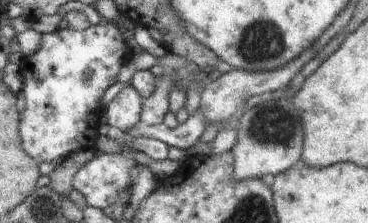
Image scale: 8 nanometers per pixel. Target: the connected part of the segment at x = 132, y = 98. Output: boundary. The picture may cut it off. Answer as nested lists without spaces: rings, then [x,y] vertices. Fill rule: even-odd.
[[[133,86],[125,87],[117,93],[107,109],[102,112],[114,133],[127,132],[139,123],[142,101],[142,95]]]

